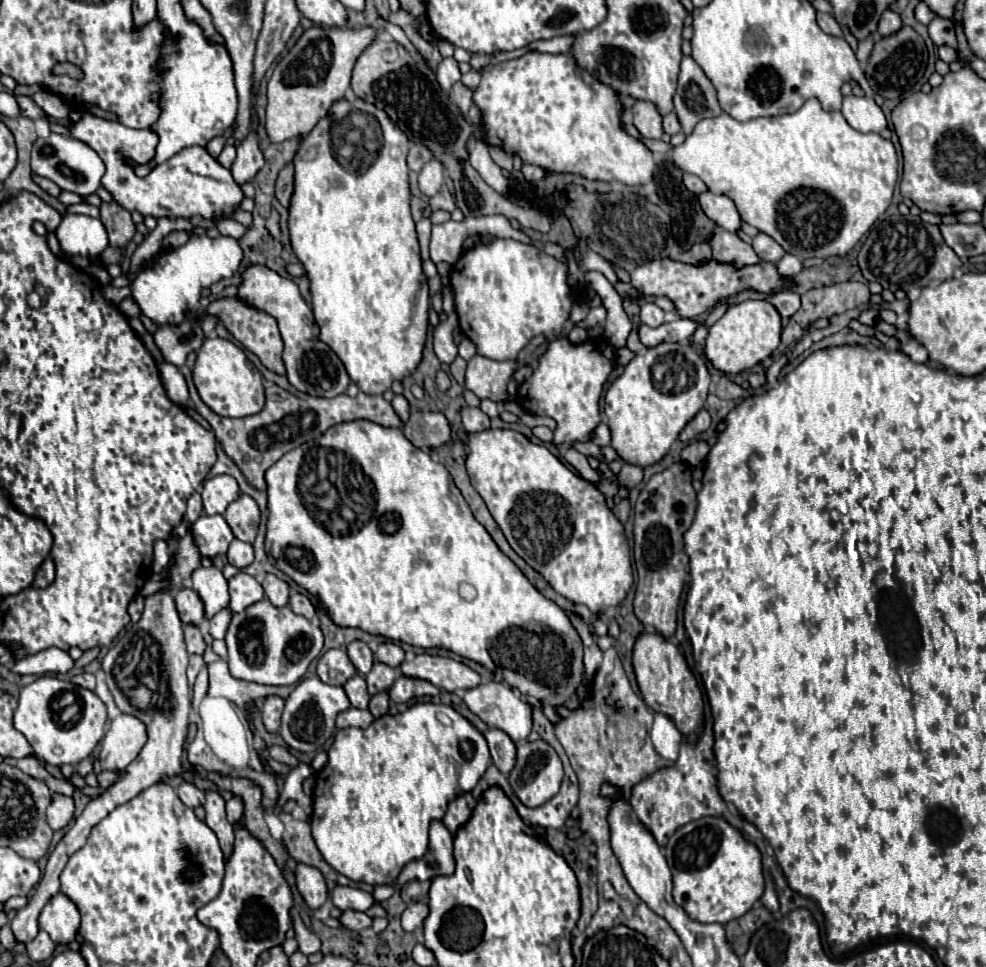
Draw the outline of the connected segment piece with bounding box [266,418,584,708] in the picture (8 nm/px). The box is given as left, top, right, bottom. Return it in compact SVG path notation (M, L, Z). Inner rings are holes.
M354 420L354 422L340 422L338 426L332 426L314 442L304 442L302 446L290 450L290 454L284 454L270 470L266 470L266 484L268 484L268 522L266 522L266 550L272 556L274 566L290 576L298 586L308 590L312 596L318 596L322 606L328 610L334 624L344 628L360 628L370 634L380 634L398 642L406 642L420 648L438 648L444 646L464 658L470 658L490 670L500 670L504 674L504 680L520 690L522 694L530 694L538 700L546 698L554 708L564 706L568 698L574 696L578 684L584 680L584 664L582 664L582 642L572 628L568 616L562 608L554 606L548 598L544 598L530 582L528 578L518 570L518 566L504 556L490 534L482 530L482 524L472 516L466 500L462 498L460 490L456 488L454 480L450 478L448 470L434 462L428 452L416 448L400 428L386 428L380 424L374 424L370 420ZM460 582L468 582L476 588L474 600L464 600L458 594Z

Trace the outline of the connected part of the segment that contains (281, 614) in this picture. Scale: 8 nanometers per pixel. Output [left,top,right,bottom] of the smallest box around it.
[224,598,324,686]

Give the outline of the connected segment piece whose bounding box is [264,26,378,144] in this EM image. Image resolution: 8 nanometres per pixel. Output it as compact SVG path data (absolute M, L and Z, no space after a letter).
M372 26L362 28L308 28L294 48L278 62L268 82L268 106L266 106L266 134L272 144L288 138L306 136L320 118L324 118L332 102L342 100L350 86L352 66L362 50L374 42L378 30Z

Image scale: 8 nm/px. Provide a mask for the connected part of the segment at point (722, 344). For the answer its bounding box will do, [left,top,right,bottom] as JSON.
[704,300,780,374]

